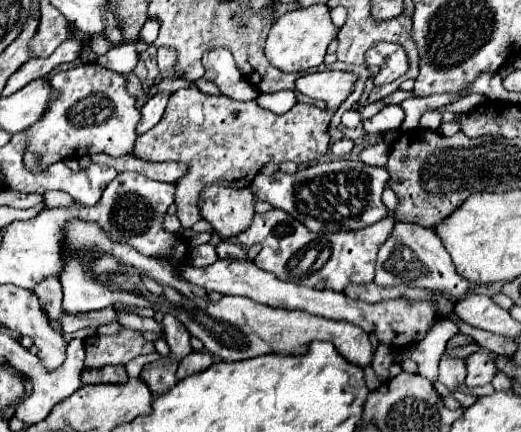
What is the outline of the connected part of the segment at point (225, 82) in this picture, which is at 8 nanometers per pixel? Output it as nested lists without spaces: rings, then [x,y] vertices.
[[[215,48],[203,56],[205,80],[211,80],[219,86],[221,94],[233,100],[255,100],[259,90],[247,82],[247,78],[237,70],[235,60],[229,50]]]

